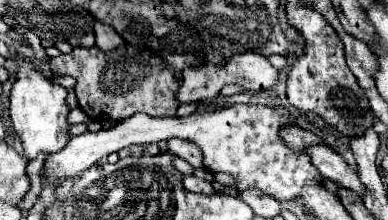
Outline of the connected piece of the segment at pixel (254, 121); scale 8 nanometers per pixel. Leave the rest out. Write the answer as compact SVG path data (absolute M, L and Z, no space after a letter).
M235 104L231 108L223 108L219 112L191 114L185 118L151 118L147 114L133 114L131 118L117 122L109 130L85 132L81 136L73 136L61 152L55 152L47 158L45 170L51 178L59 176L79 176L93 164L105 160L111 152L119 152L121 148L133 144L149 144L171 138L183 138L195 142L205 156L205 168L215 172L233 174L239 190L247 190L251 186L261 188L269 196L277 200L293 200L307 180L323 178L317 168L311 164L307 154L295 152L285 146L285 142L277 136L281 126L287 126L287 118L281 116L275 108L267 106L243 106Z

